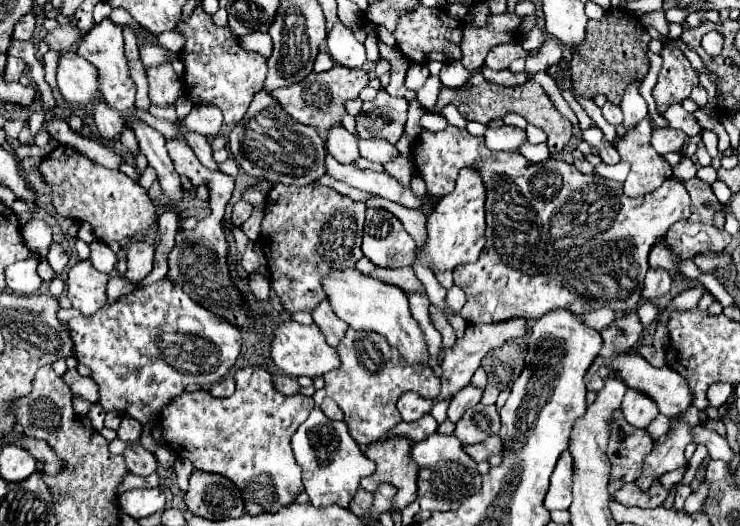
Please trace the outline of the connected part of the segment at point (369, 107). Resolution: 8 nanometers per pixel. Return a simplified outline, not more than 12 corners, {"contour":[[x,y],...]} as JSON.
{"contour":[[379,90],[357,116],[359,138],[401,138],[407,98]]}

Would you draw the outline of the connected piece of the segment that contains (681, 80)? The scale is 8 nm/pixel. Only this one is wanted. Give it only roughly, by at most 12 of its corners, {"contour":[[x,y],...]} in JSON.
{"contour":[[663,48],[653,88],[659,114],[699,84],[689,60]]}

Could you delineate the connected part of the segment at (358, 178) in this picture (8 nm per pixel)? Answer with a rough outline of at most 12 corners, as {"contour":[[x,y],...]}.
{"contour":[[331,154],[325,158],[327,176],[357,190],[377,194],[407,208],[427,200],[417,198],[387,172],[361,170],[341,164]]}

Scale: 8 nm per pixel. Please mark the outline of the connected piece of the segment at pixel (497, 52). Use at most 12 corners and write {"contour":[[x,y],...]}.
{"contour":[[519,42],[491,48],[485,66],[507,70],[517,58],[529,58]]}

